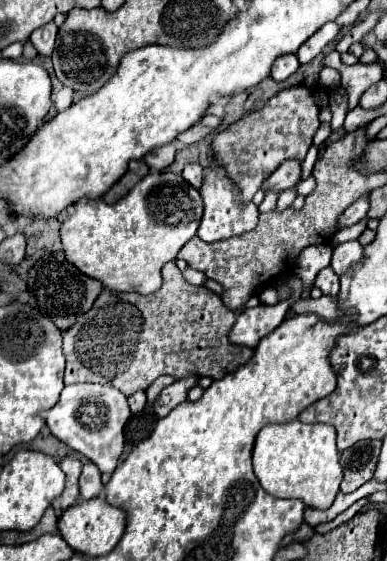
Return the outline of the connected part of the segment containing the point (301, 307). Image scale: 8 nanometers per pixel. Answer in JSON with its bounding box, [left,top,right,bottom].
[290,295,338,321]

